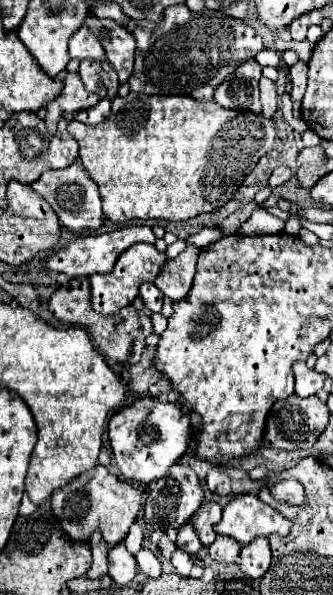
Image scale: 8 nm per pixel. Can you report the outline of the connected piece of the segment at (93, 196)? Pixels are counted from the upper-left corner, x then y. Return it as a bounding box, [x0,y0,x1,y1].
[32,161,104,233]

